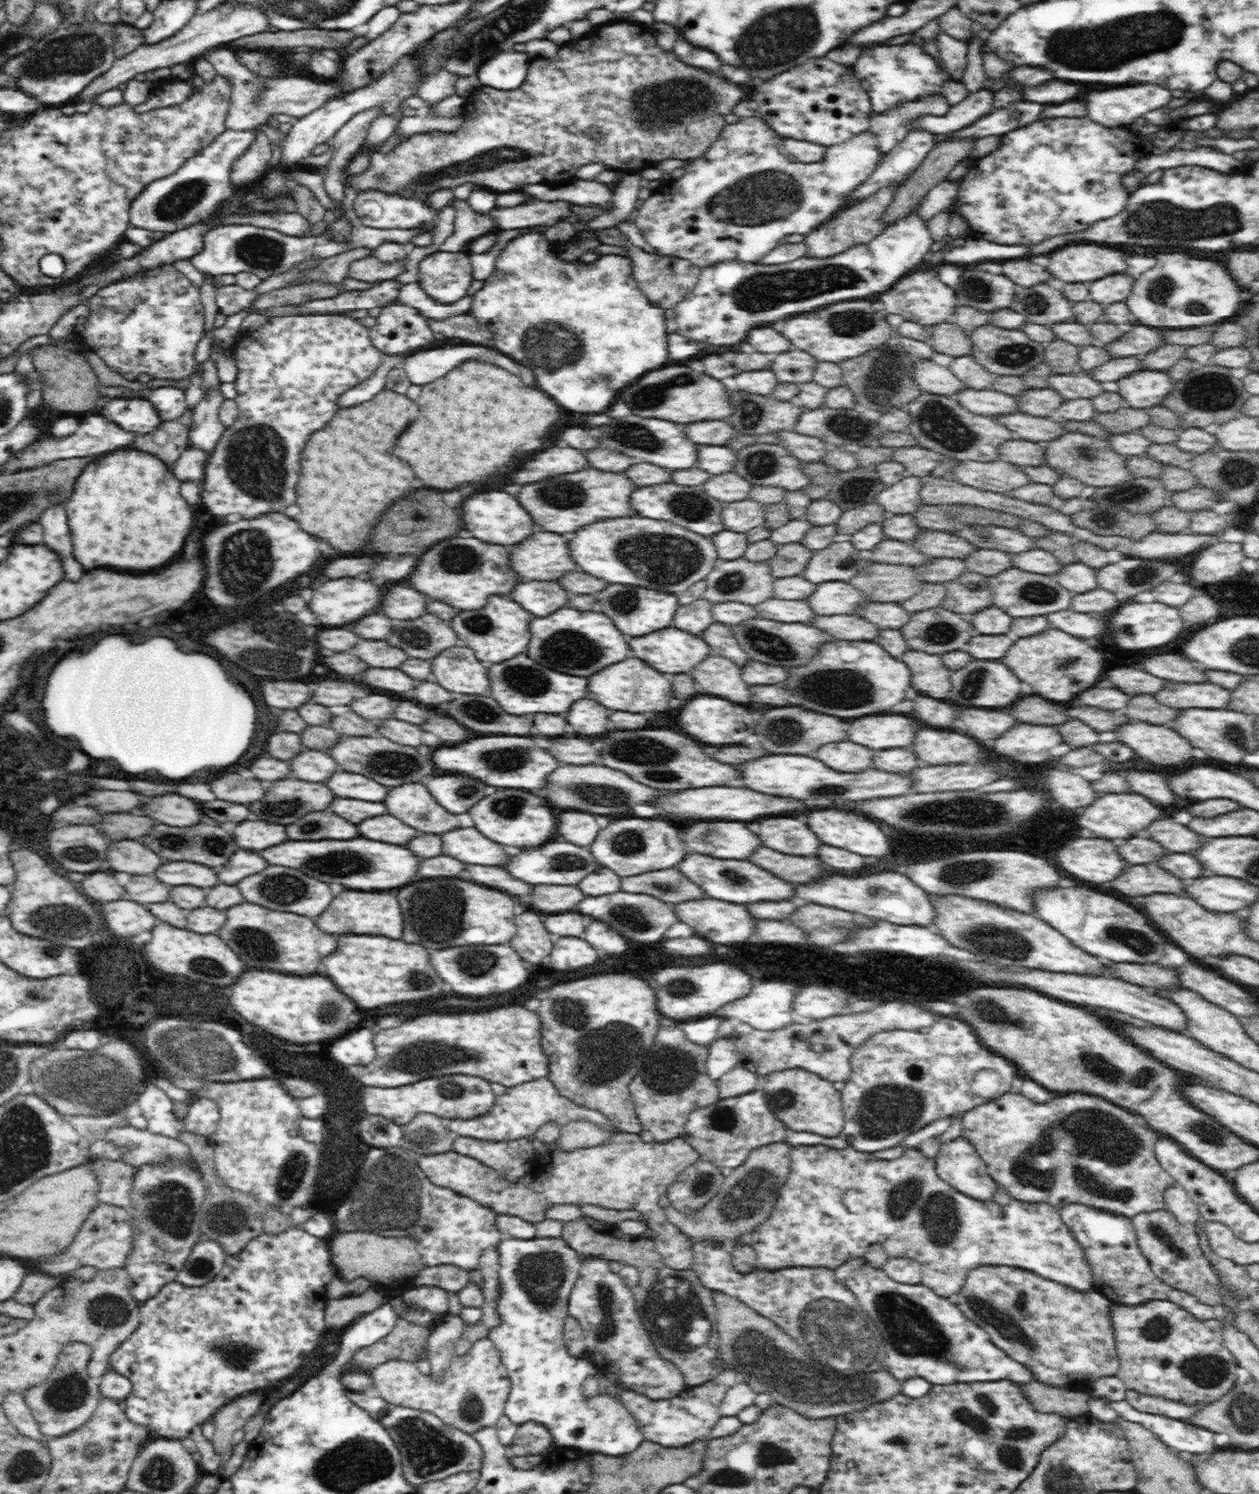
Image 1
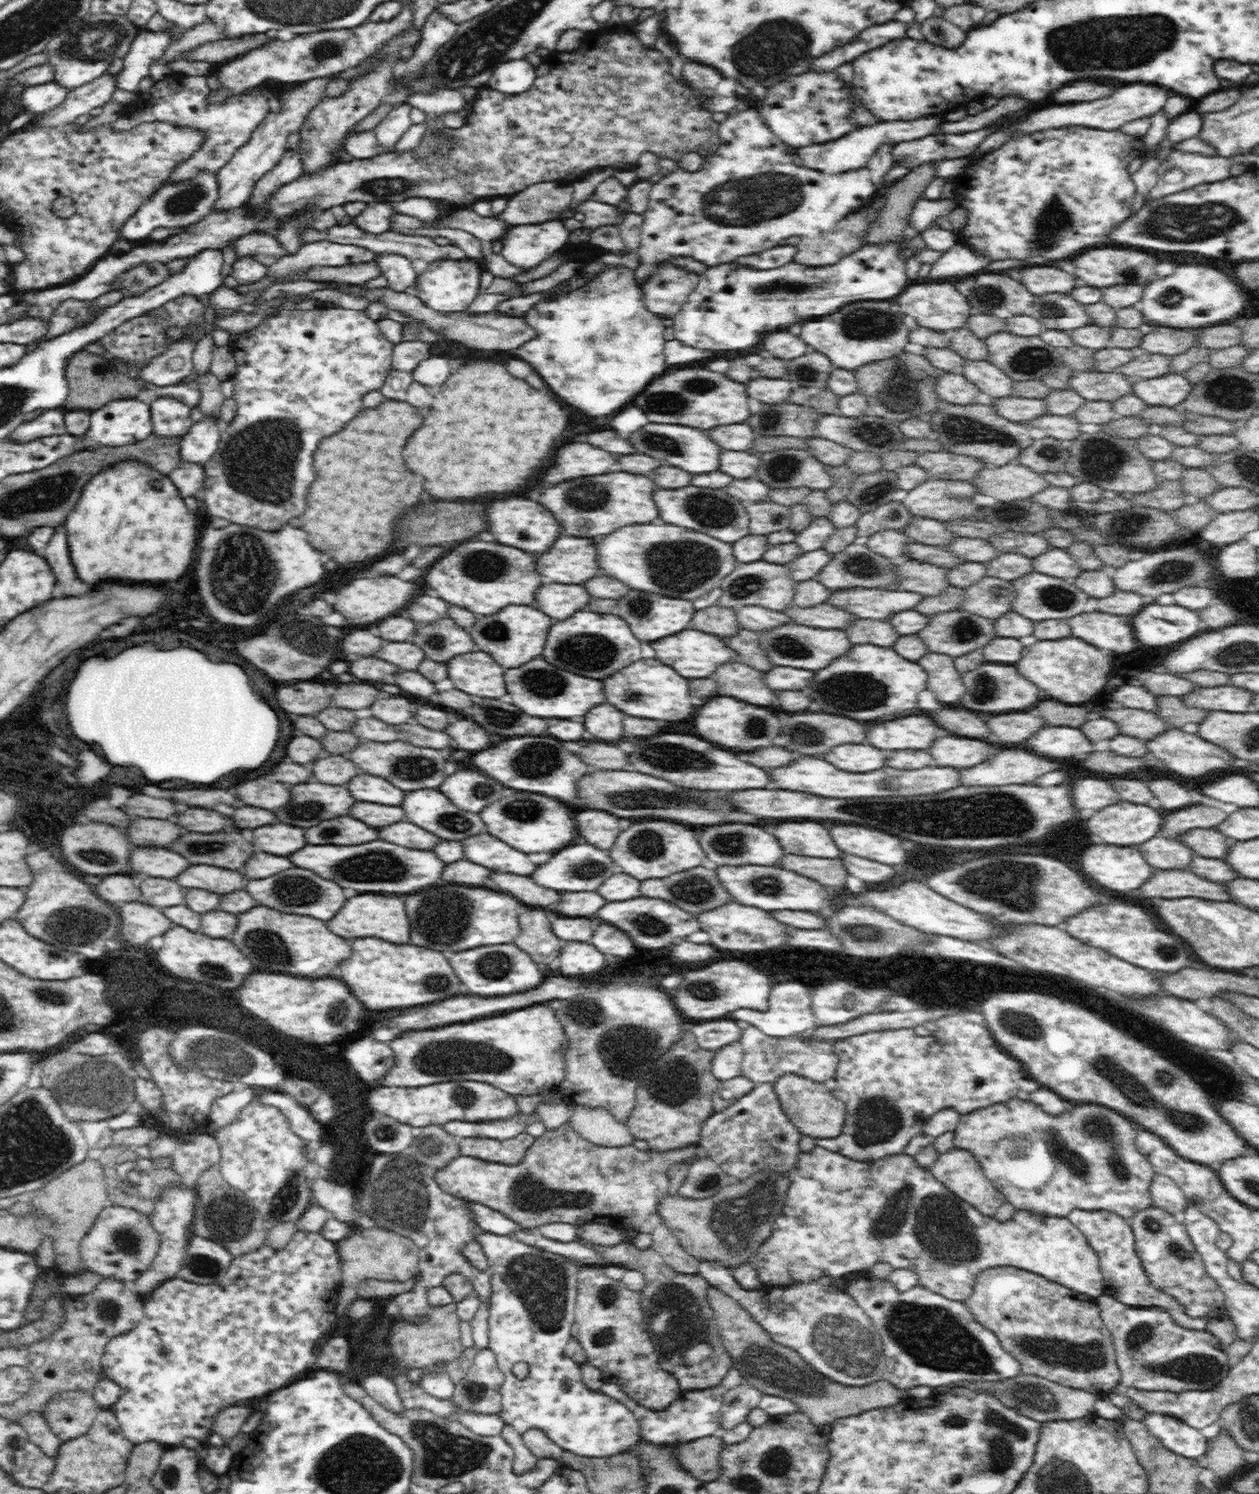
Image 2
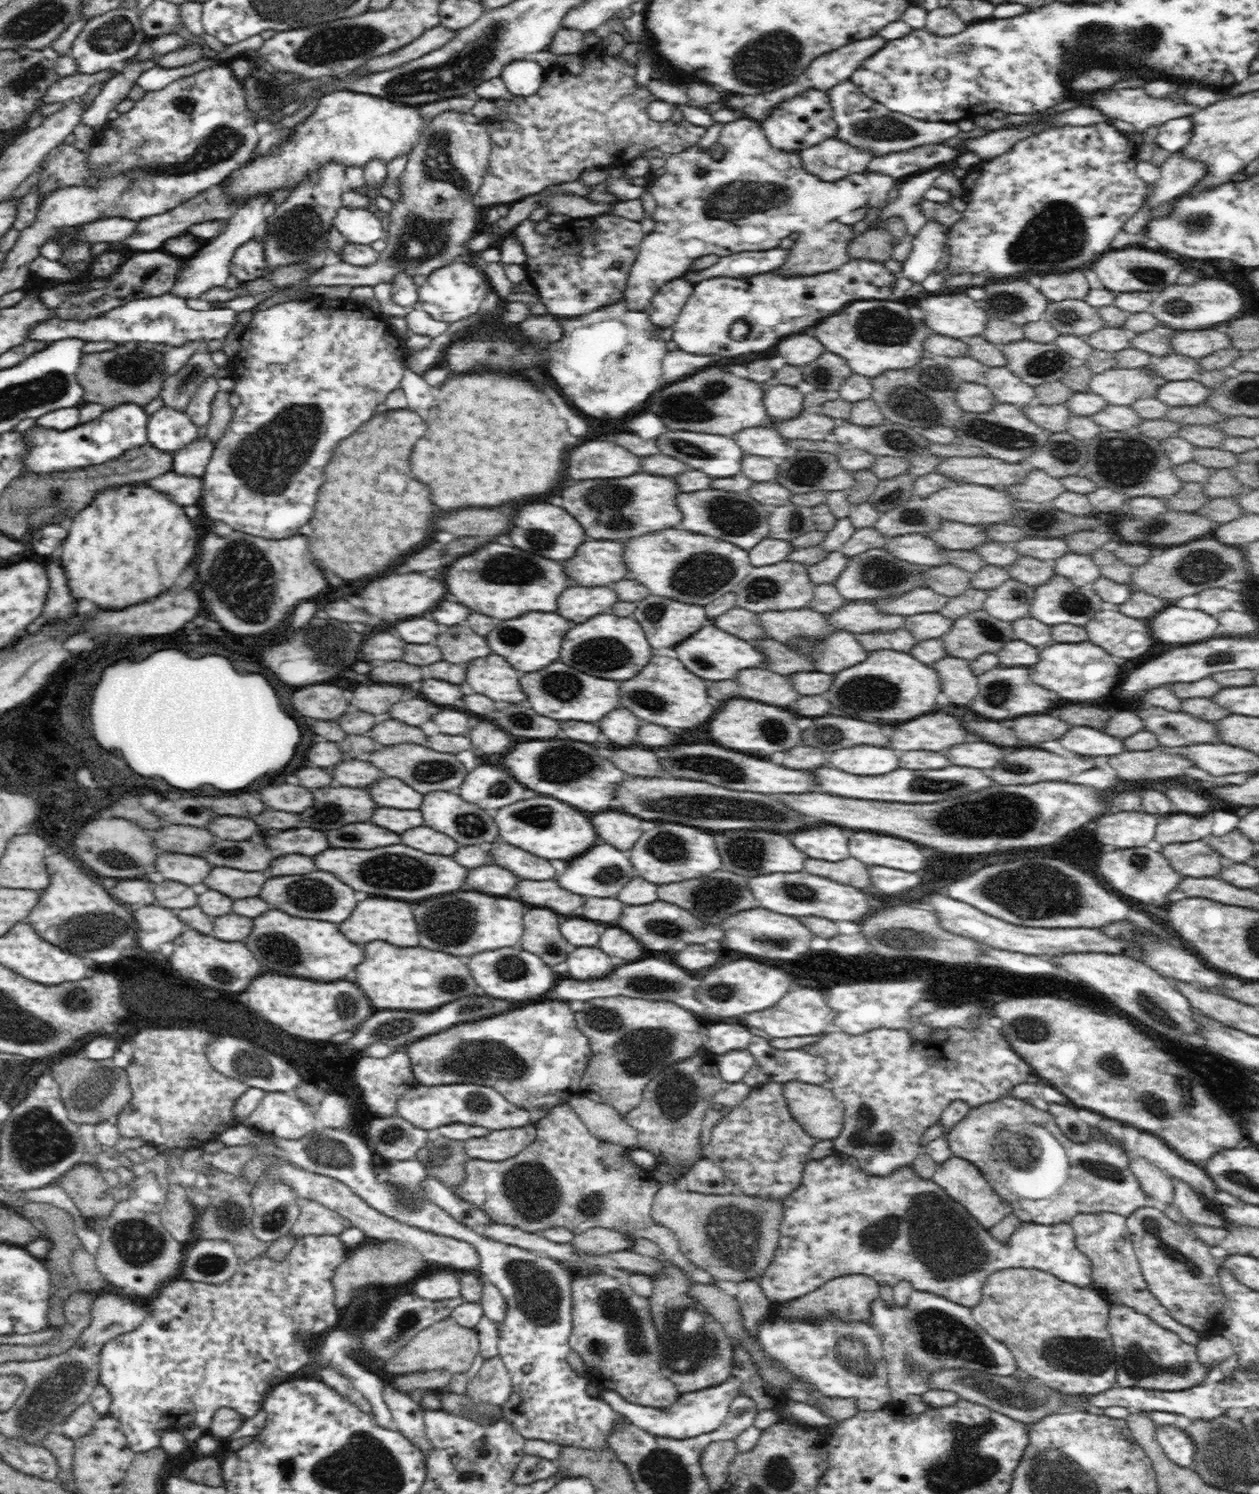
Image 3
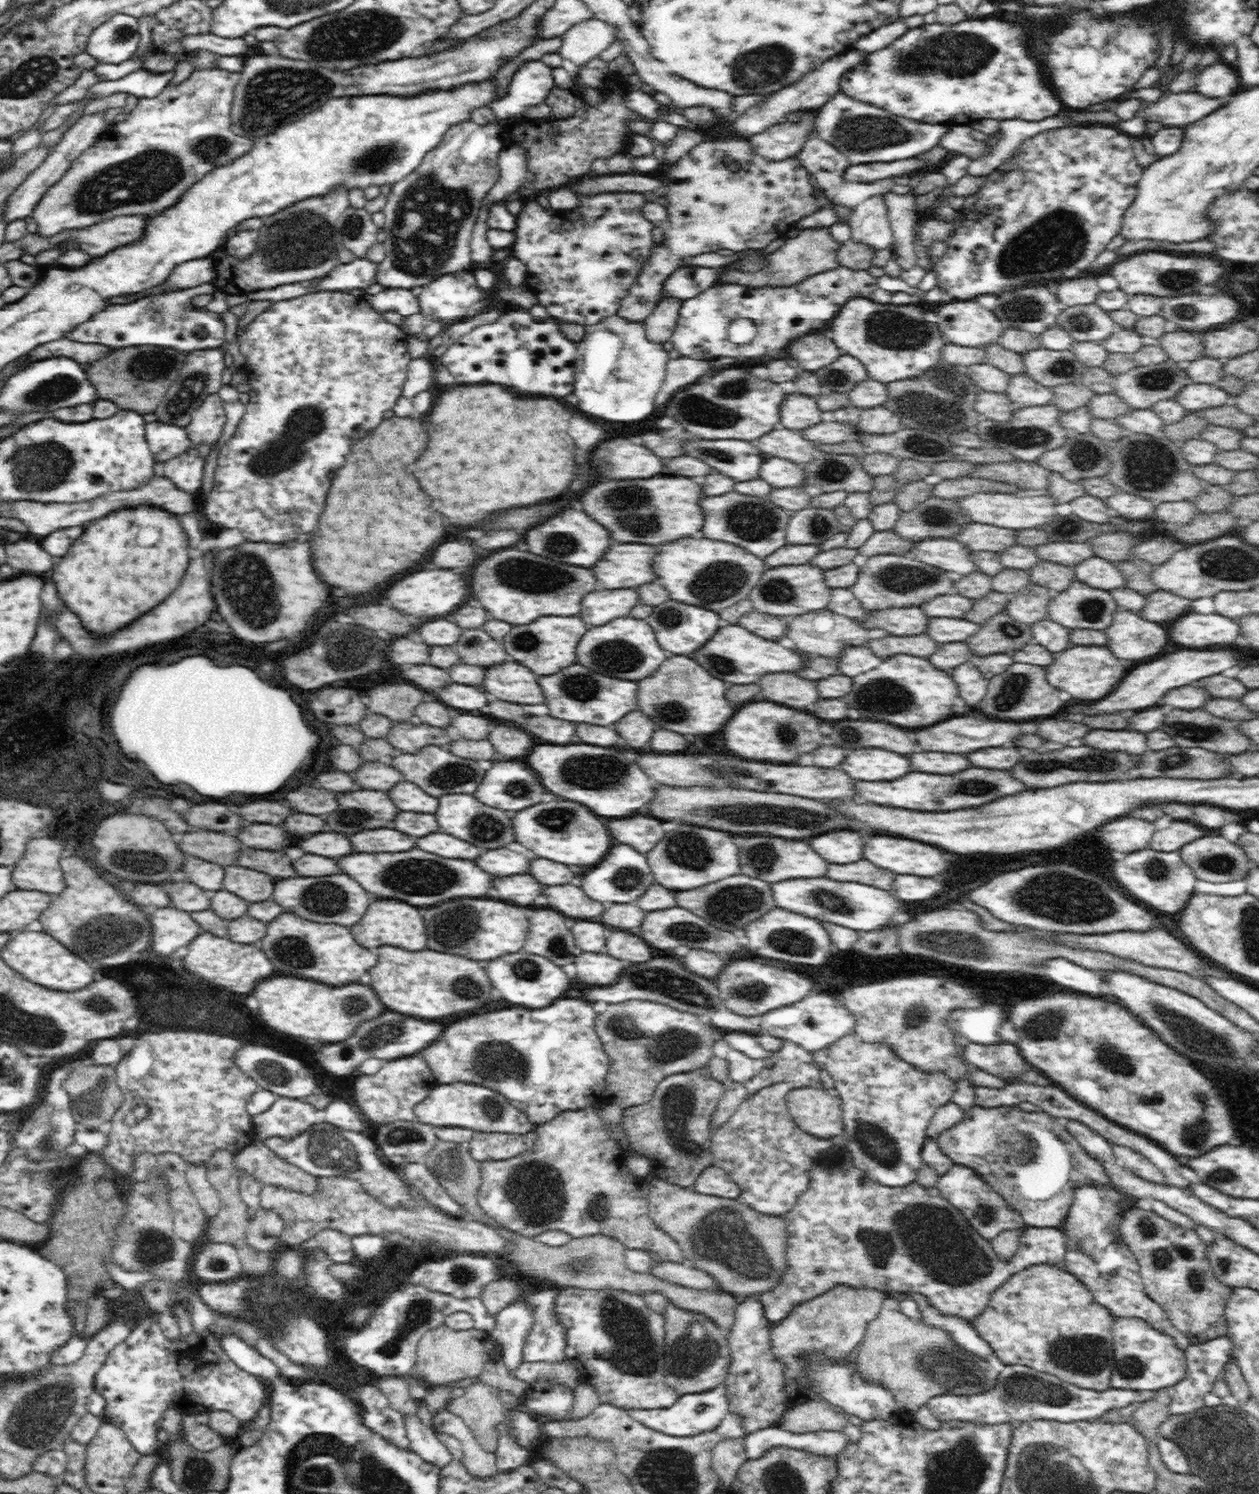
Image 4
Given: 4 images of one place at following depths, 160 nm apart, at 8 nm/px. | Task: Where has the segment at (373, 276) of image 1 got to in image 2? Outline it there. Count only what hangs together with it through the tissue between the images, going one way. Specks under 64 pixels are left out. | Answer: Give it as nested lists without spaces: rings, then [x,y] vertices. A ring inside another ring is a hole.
[[[376,260],[358,262],[344,266],[319,266],[311,268],[303,280],[322,280],[346,285],[366,286],[369,280],[382,275],[381,268]]]

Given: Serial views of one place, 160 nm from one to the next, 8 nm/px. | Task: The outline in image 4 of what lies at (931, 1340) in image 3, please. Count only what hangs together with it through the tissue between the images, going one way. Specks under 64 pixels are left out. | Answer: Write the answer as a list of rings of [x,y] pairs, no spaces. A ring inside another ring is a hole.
[[[924,1296],[918,1298],[918,1305],[920,1305],[922,1315],[924,1315],[929,1325],[947,1329],[951,1333],[952,1339],[956,1339],[956,1343],[960,1343],[960,1347],[967,1348],[970,1352],[975,1352],[982,1359],[988,1359],[990,1362],[995,1361],[991,1354],[991,1348],[979,1337],[968,1319],[962,1320],[954,1316],[941,1315],[934,1308],[928,1308]]]

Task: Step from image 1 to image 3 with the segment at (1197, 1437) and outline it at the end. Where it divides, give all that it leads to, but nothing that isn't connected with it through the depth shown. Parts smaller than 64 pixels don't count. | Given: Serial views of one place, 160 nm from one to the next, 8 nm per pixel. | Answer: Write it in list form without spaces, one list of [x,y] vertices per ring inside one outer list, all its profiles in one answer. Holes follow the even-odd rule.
[[[1160,1425],[1157,1431],[1157,1443],[1163,1449],[1164,1455],[1176,1466],[1189,1467],[1194,1463],[1196,1447],[1184,1430],[1173,1425]]]

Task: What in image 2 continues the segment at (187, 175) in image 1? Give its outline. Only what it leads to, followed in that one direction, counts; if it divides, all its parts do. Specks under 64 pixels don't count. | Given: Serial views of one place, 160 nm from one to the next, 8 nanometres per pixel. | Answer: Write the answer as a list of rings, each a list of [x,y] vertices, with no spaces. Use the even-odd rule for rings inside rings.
[[[199,171],[190,182],[180,182],[178,185],[161,186],[152,196],[138,207],[120,229],[120,238],[131,241],[146,238],[156,228],[184,228],[196,224],[210,211],[214,210],[215,202],[219,197],[217,172]]]

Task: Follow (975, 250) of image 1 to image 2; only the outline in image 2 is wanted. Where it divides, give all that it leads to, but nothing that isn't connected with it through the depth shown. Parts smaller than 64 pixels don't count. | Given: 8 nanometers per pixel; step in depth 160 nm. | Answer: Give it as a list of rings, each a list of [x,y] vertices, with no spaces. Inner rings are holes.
[[[954,244],[933,263],[929,279],[949,282],[954,278],[961,280],[963,277],[984,272],[990,262],[992,259],[988,259],[986,253],[978,253],[965,244]]]

